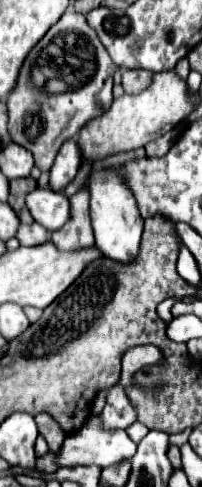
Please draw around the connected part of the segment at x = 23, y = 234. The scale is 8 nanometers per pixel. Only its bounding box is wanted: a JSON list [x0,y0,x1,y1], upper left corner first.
[16,222,50,246]

